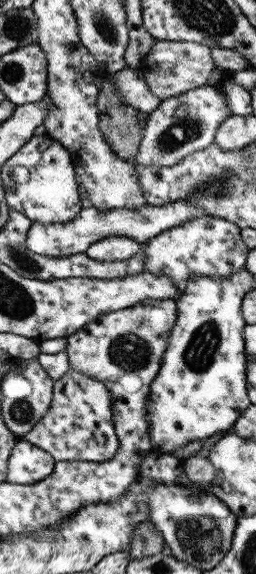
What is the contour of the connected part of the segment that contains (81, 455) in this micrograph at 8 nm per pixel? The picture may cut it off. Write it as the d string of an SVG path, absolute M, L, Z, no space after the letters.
M69 371L54 381L53 406L30 433L19 438L48 452L55 462L104 463L111 460L120 449L114 431L113 402L109 390L84 372Z

